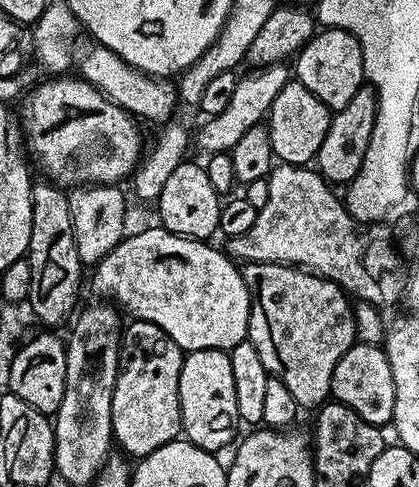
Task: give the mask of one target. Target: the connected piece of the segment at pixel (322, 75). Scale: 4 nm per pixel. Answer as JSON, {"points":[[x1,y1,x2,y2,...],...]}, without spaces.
{"points":[[322,27,320,31,305,43,305,47,295,57,296,83,307,86,319,102,323,102,331,110,347,106,351,98,366,83,365,71,363,70,363,50,359,42,342,28]]}

